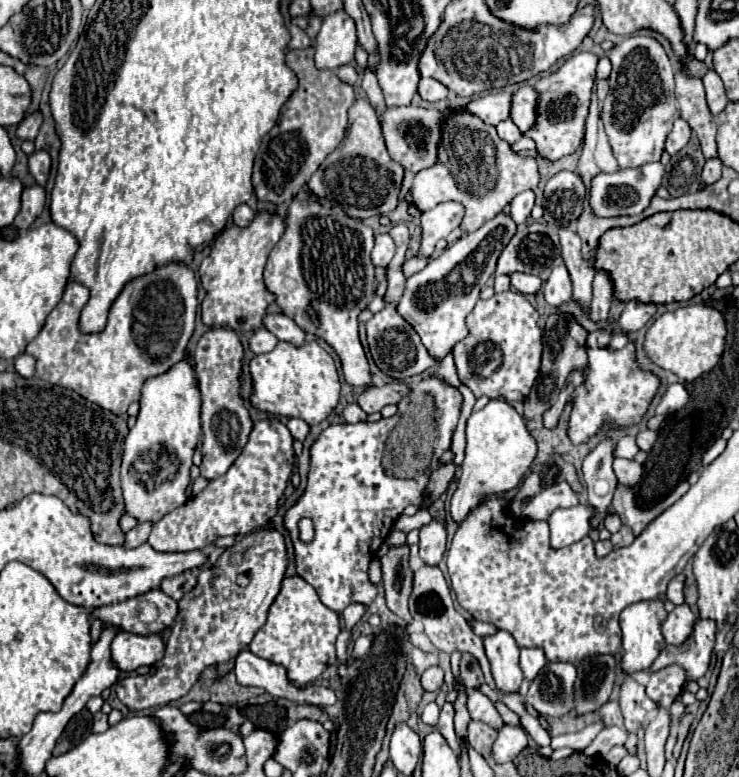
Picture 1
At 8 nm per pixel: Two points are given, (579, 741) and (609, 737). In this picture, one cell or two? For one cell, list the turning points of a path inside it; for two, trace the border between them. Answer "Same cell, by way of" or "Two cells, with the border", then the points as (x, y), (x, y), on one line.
Two cells, with the border (583, 752), (592, 743), (592, 740), (594, 740), (594, 738), (598, 735), (598, 732), (601, 732), (605, 727)

